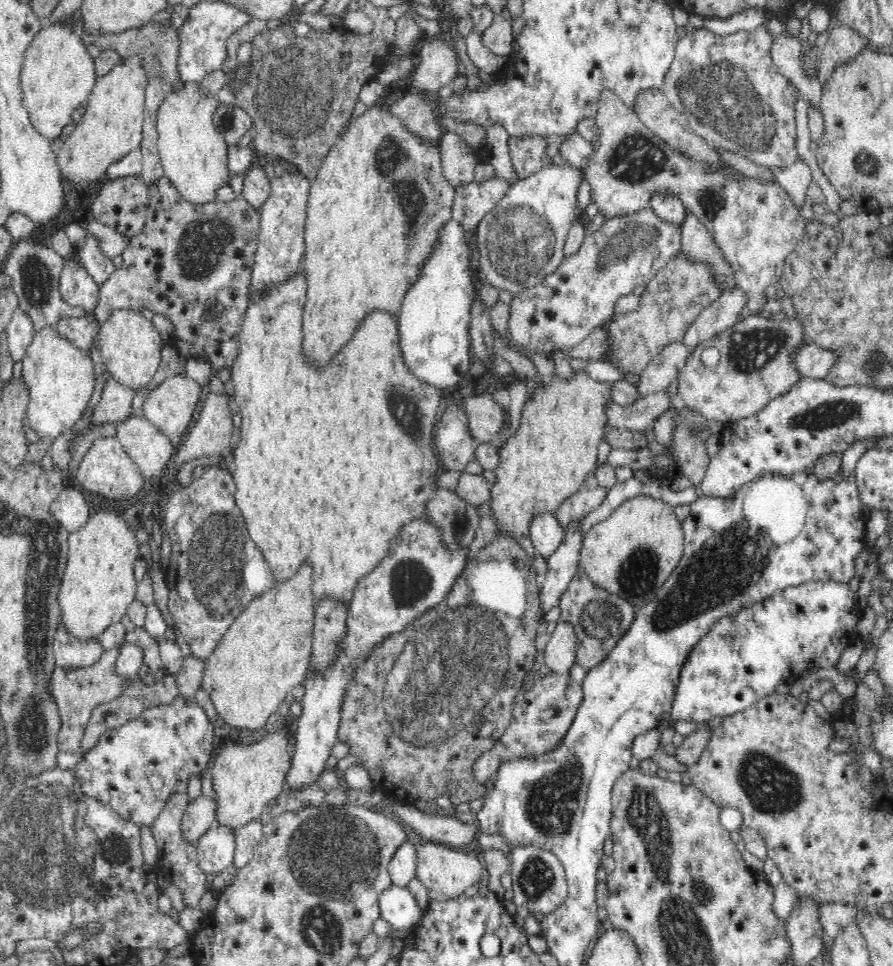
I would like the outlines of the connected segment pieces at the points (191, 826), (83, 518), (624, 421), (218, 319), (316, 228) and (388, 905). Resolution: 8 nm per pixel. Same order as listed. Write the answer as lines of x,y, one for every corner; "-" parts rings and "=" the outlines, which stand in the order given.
199,795
189,803
181,819
181,830
186,842
197,846
207,830
217,824
215,812
214,795
211,798
=
68,485
62,489
50,508
52,515
70,534
85,526
90,516
88,502
76,485
=
656,392
628,406
610,402
605,409
605,414
612,428
627,432
643,432
671,406
667,392
=
166,176
156,179
149,184
149,205
147,206
147,219
143,229
135,234
129,241
128,246
122,252
123,263
120,268
110,275
110,278
99,286
98,304
95,307
95,320
99,324
103,323
115,310
130,309
142,312
145,308
151,310
153,314
162,314
170,319
174,325
174,350
182,359
190,356
207,360
213,369
213,372
221,368
230,368
231,363
235,361
239,349
239,333
242,326
243,314
247,311
250,276
253,269
255,254
257,253
260,213
250,203
246,202
241,195
238,195
234,201
224,202
222,198
216,198
212,202
193,204
188,202
170,184
170,179
=
374,106
366,110
360,118
356,118
356,122
344,134
344,138
337,140
336,144
331,146
330,152
322,161
316,180
311,180
310,185
304,228
305,253
302,256
300,267
300,271
304,271
306,277
307,294
302,322
302,346
310,362
330,362
330,354
336,354
355,335
363,318
366,318
371,311
389,311
391,315
398,316
405,292
419,277
420,267
435,249
435,244
439,242
440,228
453,218
453,200
456,192
443,175
438,146
433,142
426,143
419,135
406,130
400,118
390,116
384,106
=
391,885
379,899
379,914
393,930
406,930
421,921
422,914
406,887

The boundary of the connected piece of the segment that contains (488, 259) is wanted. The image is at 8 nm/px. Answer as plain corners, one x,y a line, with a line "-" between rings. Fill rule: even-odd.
568,164
549,165
531,174
528,178
514,182
502,200
477,224
473,232
476,260
475,269
479,274
498,274
502,272
522,288
530,288
533,281
554,272
563,260
563,248
568,230
572,226
574,210
578,205
579,188
584,180
582,169

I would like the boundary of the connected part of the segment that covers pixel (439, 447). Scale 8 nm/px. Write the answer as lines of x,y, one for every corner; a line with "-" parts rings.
449,404
446,412
434,430
435,450
440,458
441,468
464,472
474,460
476,441
470,435
470,423
461,404

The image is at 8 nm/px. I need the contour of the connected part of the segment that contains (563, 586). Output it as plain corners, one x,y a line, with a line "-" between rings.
572,521
566,527
566,540
552,556
547,558
546,572
539,578
540,615
559,606
559,598
568,588
570,581
579,570
580,548
583,545
583,534
579,524

